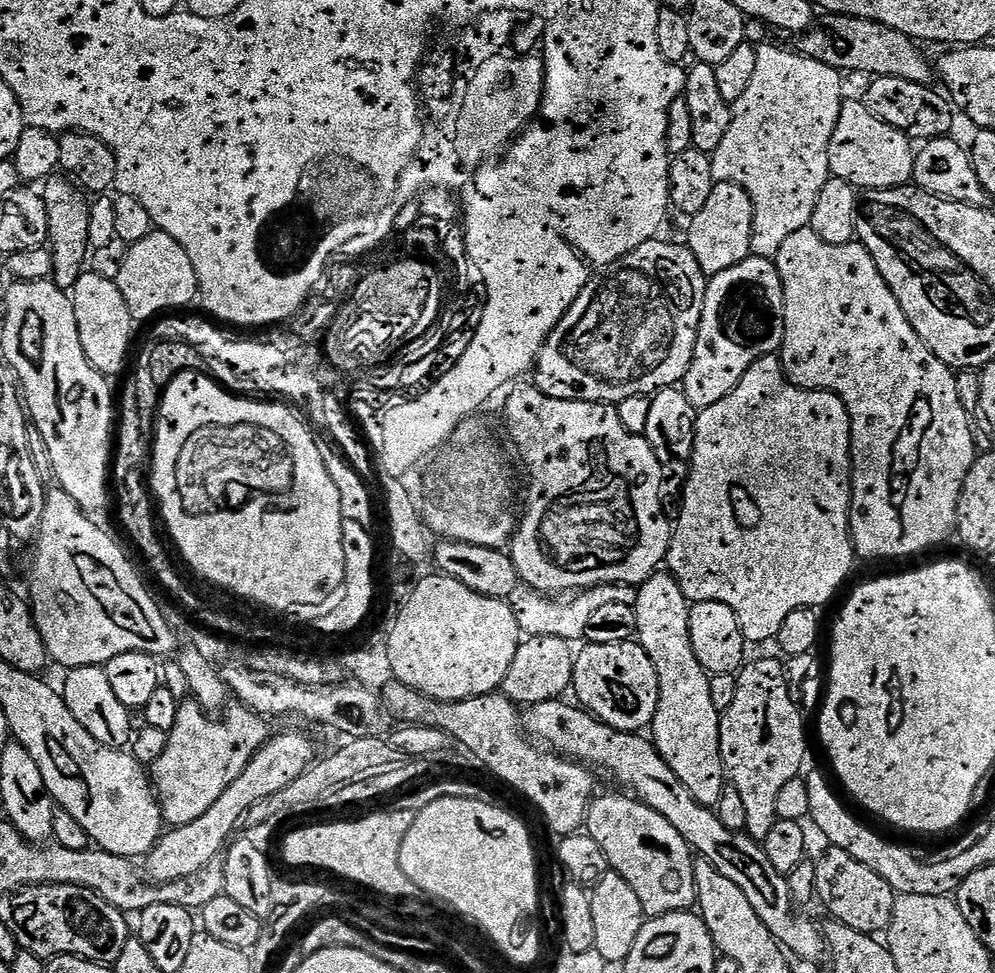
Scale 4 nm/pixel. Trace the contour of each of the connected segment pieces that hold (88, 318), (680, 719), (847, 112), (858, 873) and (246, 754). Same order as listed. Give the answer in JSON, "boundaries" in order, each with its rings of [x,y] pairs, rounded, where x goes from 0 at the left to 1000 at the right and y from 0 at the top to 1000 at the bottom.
{"boundaries":[[[[85,277],[70,298],[70,303],[74,314],[74,327],[78,327],[78,343],[82,347],[82,360],[86,360],[86,368],[104,386],[116,388],[129,370],[129,357],[133,354],[133,336],[135,336],[133,324],[127,314],[127,306],[123,306],[123,298],[119,298],[115,288],[103,286],[103,282]]],[[[667,586],[654,592],[648,600],[642,601],[641,605],[638,621],[641,635],[639,654],[641,661],[649,668],[649,672],[653,672],[653,680],[657,680],[657,689],[661,689],[661,709],[663,710],[661,730],[653,745],[653,760],[662,771],[663,778],[670,783],[673,791],[677,791],[677,795],[681,795],[681,800],[685,800],[685,808],[689,808],[689,812],[697,816],[701,824],[719,828],[723,826],[730,809],[730,794],[724,774],[726,734],[714,717],[714,693],[706,684],[706,680],[702,680],[697,672],[697,664],[693,660],[693,639],[691,638],[693,618],[685,610],[679,595]]],[[[864,101],[849,102],[846,113],[842,117],[842,129],[838,129],[838,142],[834,142],[832,157],[834,158],[835,180],[839,184],[854,187],[861,195],[908,193],[917,185],[917,176],[921,165],[921,156],[915,141],[907,134],[886,125],[886,121],[878,121],[878,117],[870,113],[868,104]]],[[[833,871],[831,875],[825,884],[819,885],[823,928],[828,928],[829,935],[845,950],[868,958],[871,962],[887,959],[896,947],[903,918],[894,911],[894,906],[882,902],[882,898],[874,894],[874,890],[866,890],[862,882],[854,882],[850,874]]],[[[197,718],[188,719],[181,725],[175,750],[169,752],[163,779],[151,786],[151,801],[165,836],[166,848],[178,851],[195,845],[195,841],[203,841],[203,837],[223,820],[227,808],[247,791],[251,779],[271,760],[270,741],[251,728],[230,727],[224,733],[225,740],[217,740],[221,738],[207,732]]]]}

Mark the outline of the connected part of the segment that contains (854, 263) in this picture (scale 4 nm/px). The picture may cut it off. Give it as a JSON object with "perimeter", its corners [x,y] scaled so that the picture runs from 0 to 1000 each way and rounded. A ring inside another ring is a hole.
{"perimeter":[[[816,233],[802,236],[802,240],[794,240],[790,249],[786,249],[786,257],[778,264],[780,276],[784,280],[788,295],[788,355],[782,363],[788,382],[793,391],[804,399],[814,399],[821,403],[837,403],[847,413],[854,425],[856,435],[856,561],[861,572],[872,576],[896,576],[899,571],[917,571],[920,567],[929,567],[940,559],[945,559],[953,550],[958,550],[961,541],[961,525],[967,508],[967,499],[973,484],[981,474],[983,459],[977,449],[975,425],[967,417],[963,409],[963,397],[958,379],[946,372],[940,364],[930,356],[927,347],[915,335],[903,306],[894,298],[894,294],[886,286],[878,265],[871,259],[867,251],[831,251],[822,245]]]}

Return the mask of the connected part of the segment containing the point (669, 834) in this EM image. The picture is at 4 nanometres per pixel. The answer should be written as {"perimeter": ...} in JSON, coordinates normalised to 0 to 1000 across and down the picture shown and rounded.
{"perimeter":[[[618,813],[612,818],[603,816],[596,821],[591,830],[590,858],[605,869],[612,893],[637,911],[637,919],[641,919],[645,926],[648,942],[692,936],[699,929],[696,873],[692,872],[685,857],[661,837],[661,832],[649,828],[638,817]]]}

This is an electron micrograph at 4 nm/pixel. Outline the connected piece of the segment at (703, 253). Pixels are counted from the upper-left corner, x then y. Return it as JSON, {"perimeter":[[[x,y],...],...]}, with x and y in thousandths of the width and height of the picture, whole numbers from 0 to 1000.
{"perimeter":[[[730,183],[716,192],[710,212],[706,212],[706,216],[702,216],[702,220],[694,223],[690,230],[689,254],[697,261],[697,265],[702,265],[702,273],[713,286],[726,282],[726,277],[734,277],[734,273],[742,273],[742,269],[751,267],[756,262],[756,205],[746,191]]]}

